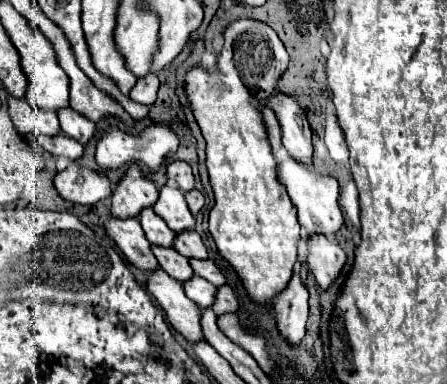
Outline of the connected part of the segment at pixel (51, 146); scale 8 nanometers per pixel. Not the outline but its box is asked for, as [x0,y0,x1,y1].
[33,134,83,160]

